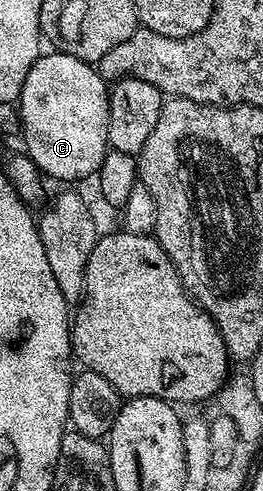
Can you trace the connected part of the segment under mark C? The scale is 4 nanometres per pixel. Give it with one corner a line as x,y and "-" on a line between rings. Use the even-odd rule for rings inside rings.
46,51
37,57
23,82
19,97
20,135
25,136
24,151
46,177
53,180
85,180
96,177
103,158
110,151
107,122
109,121
109,88
94,65
66,52

